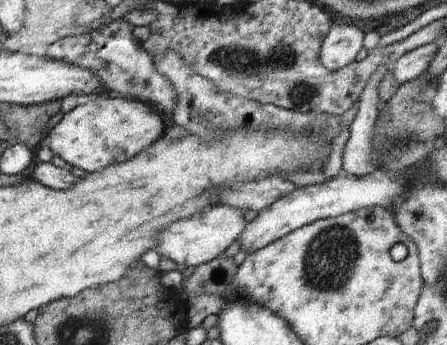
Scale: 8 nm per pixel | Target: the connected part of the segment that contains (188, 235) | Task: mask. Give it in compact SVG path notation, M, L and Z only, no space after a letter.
M218 204L165 227L157 235L159 243L157 252L160 255L166 255L168 259L172 259L178 265L196 267L222 255L240 237L246 224L243 208L232 207L228 204Z

